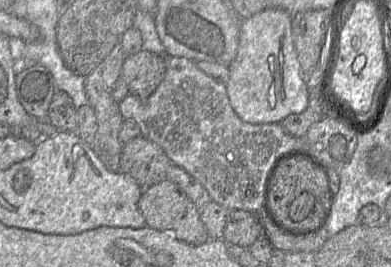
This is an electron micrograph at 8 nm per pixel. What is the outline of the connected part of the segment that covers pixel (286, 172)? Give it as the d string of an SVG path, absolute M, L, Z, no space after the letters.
M300 156L287 157L278 165L269 187L269 204L275 217L285 226L295 229L316 227L328 205L327 182L324 173Z

